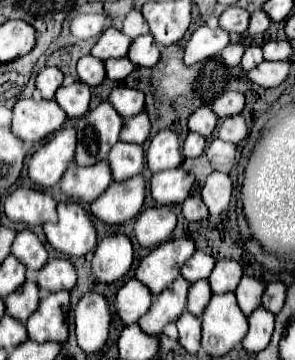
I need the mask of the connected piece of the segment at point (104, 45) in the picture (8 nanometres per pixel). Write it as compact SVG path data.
M107 28L99 42L93 46L91 54L101 58L101 60L109 60L109 58L123 58L127 56L131 46L131 38L125 36L123 32L119 32L117 28Z

